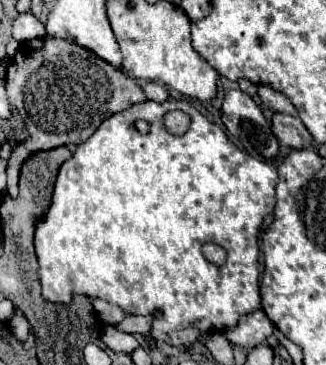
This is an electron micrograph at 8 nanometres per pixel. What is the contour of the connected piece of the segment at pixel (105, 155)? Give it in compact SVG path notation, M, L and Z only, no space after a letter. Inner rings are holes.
M145 101L137 103L131 109L111 115L105 119L99 129L77 147L75 155L65 161L59 169L55 191L53 191L53 201L49 211L45 213L43 219L37 221L37 231L35 231L35 251L39 259L39 275L41 275L41 287L43 287L43 297L55 303L71 303L73 295L87 295L87 297L99 297L105 299L111 305L121 307L127 315L153 315L151 323L151 337L159 343L167 343L173 347L191 347L199 341L201 333L215 333L227 327L233 327L239 323L239 317L249 315L257 309L261 309L261 297L259 297L259 227L265 219L265 215L273 213L275 207L275 185L277 185L277 169L273 163L255 159L245 151L239 151L225 131L211 123L207 117L203 117L195 107L191 107L187 101ZM181 109L191 117L191 127L187 129L185 135L171 135L165 125L163 117L167 111ZM137 119L145 119L149 123L149 133L141 135L133 123ZM205 243L215 243L227 251L227 261L223 265L213 265L203 257L201 247Z

